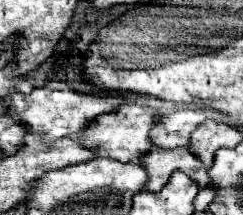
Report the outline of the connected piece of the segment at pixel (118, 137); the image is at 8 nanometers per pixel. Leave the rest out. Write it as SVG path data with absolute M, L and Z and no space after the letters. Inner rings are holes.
M121 105L119 109L115 109L113 113L101 115L97 117L97 121L89 127L85 127L79 133L79 139L83 139L83 143L91 149L95 149L97 157L109 157L109 159L117 159L117 161L143 161L145 153L149 153L149 149L153 147L153 139L151 139L151 129L157 123L157 119L151 113L151 107L141 107L141 105Z

